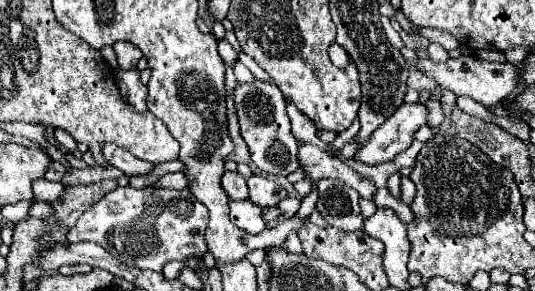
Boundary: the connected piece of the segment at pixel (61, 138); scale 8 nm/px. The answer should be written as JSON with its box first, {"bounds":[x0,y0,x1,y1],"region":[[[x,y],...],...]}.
{"bounds":[55,129,77,153],"region":[[[55,129],[55,137],[57,137],[57,141],[59,141],[69,153],[73,153],[73,151],[77,149],[77,141],[75,141],[67,131],[63,131],[63,129]]]}

